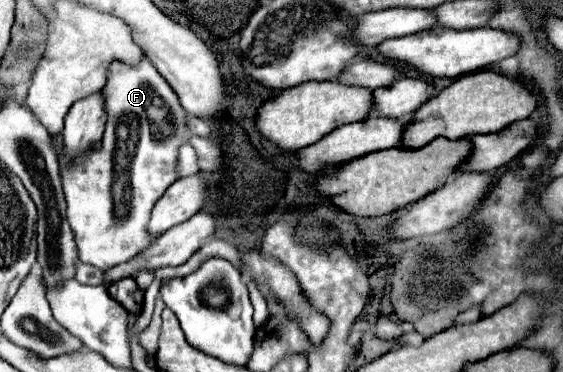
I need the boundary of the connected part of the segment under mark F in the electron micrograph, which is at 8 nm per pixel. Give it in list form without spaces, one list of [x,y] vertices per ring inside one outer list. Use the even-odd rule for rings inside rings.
[[[142,58],[134,66],[110,64],[110,76],[106,76],[102,96],[108,114],[102,146],[76,158],[74,164],[64,170],[62,186],[68,204],[68,222],[74,232],[80,260],[96,268],[112,268],[132,260],[154,240],[154,236],[148,234],[146,224],[154,202],[174,180],[178,180],[178,148],[188,142],[190,130],[186,126],[186,110],[180,106],[178,96],[148,58]],[[118,174],[126,174],[122,186],[128,190],[126,200],[130,200],[124,216],[116,214],[114,202],[118,200],[114,196]]]

